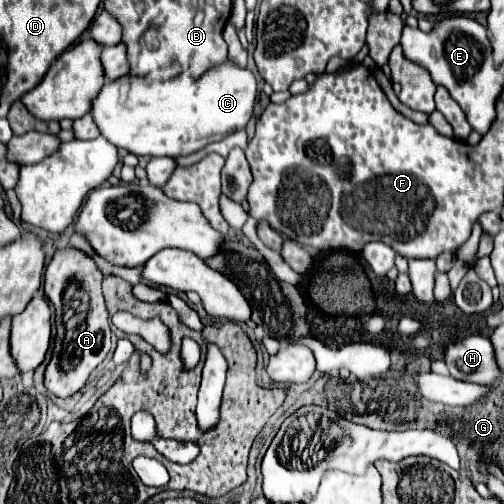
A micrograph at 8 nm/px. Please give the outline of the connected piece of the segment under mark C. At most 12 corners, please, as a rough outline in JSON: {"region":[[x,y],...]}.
{"region":[[227,58],[159,86],[111,80],[91,116],[137,156],[193,154],[253,118]]}

